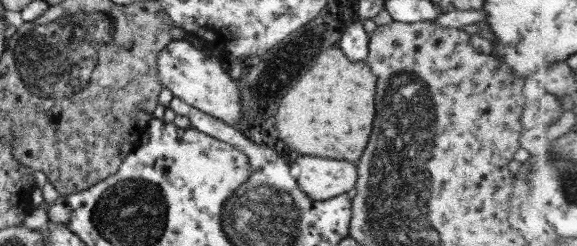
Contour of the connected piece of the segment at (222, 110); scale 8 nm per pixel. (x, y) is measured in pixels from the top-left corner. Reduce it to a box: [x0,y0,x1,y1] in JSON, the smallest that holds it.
[156,39,242,130]

